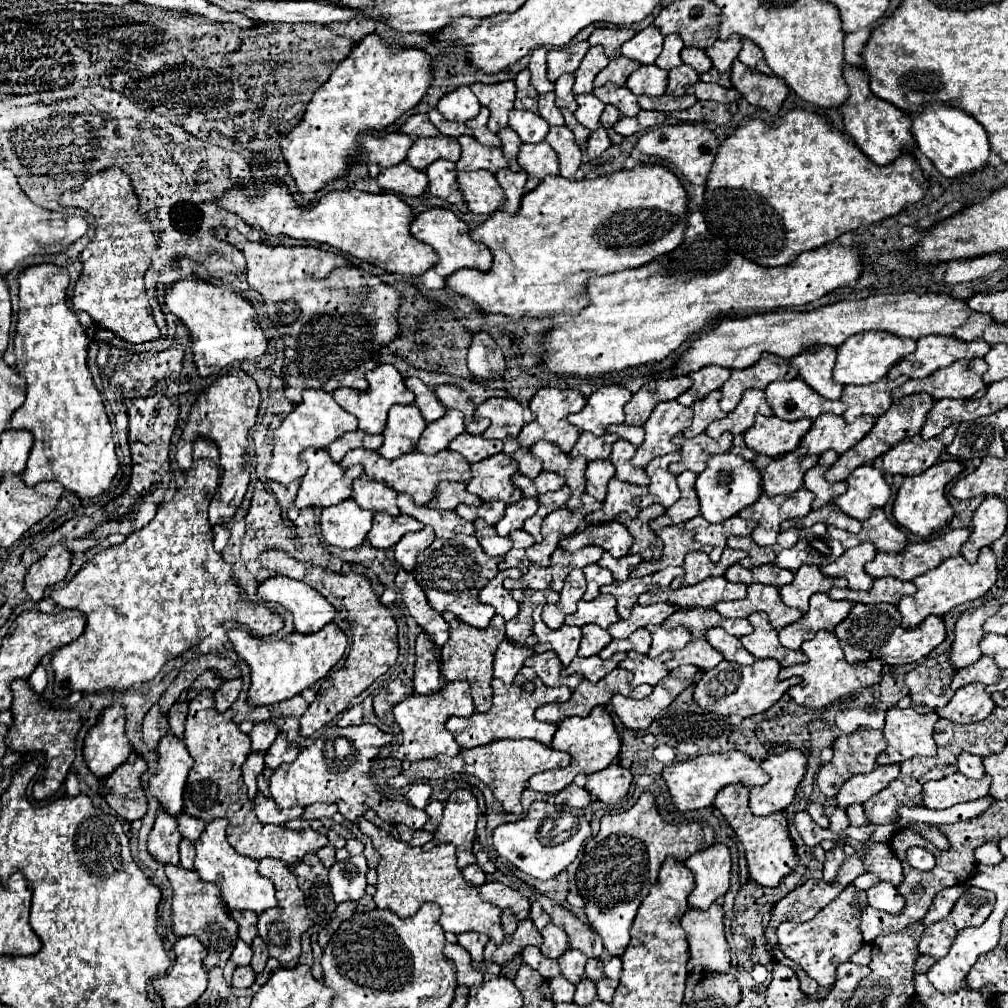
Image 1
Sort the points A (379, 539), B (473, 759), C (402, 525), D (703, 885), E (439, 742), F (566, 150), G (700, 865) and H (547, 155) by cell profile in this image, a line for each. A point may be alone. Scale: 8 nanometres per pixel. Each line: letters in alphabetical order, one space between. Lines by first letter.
A C
B
D G
E
F
H

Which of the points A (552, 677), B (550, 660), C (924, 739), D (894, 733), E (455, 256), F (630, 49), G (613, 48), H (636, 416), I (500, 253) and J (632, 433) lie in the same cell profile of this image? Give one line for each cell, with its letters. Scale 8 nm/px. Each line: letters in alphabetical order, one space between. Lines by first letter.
A B
C D
E
F
G
H
I
J

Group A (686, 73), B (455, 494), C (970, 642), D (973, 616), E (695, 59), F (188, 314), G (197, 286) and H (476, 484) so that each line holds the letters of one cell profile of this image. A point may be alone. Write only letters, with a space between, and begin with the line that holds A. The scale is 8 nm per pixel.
A
B
C D
E
F G
H

